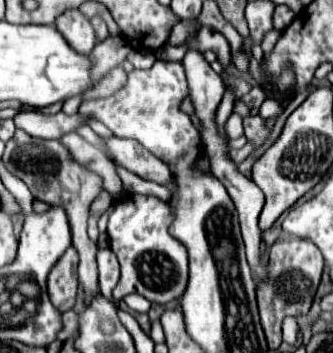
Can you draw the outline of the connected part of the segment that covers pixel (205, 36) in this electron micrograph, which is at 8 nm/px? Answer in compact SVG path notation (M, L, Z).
M202 26L200 28L200 36L196 38L196 48L198 50L214 50L218 54L218 62L222 64L222 68L226 70L226 66L230 64L230 44L228 40L212 26Z

